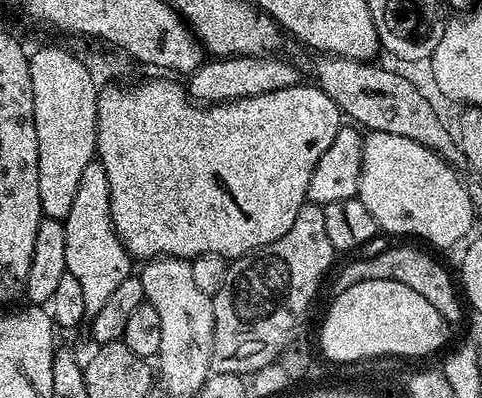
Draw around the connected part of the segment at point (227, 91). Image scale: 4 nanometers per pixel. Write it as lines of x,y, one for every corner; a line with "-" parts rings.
281,55
264,56
228,56
207,59
194,72
189,73
188,91
195,101
207,104
223,104
226,100
252,98
268,94
272,90
284,90
300,83
298,68
281,60

